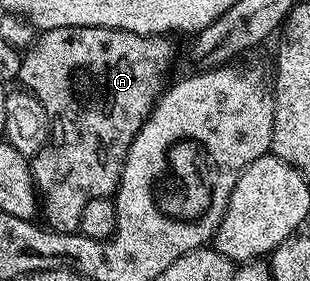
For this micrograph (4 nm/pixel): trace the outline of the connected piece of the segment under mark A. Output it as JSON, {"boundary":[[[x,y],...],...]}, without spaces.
{"boundary":[[[55,28],[49,32],[41,31],[39,36],[40,41],[29,52],[23,53],[18,77],[19,83],[24,83],[21,85],[33,96],[36,96],[38,102],[42,102],[42,106],[48,115],[50,129],[48,144],[38,155],[31,157],[32,177],[36,183],[39,203],[42,205],[42,216],[48,219],[47,227],[57,234],[72,234],[80,227],[80,215],[82,210],[86,210],[86,202],[103,196],[111,197],[119,186],[126,154],[130,150],[138,130],[142,128],[146,118],[152,113],[152,107],[155,106],[162,91],[162,85],[165,83],[164,75],[167,74],[168,67],[172,64],[172,44],[171,39],[165,38],[163,35],[139,36],[126,30],[112,28]]]}

